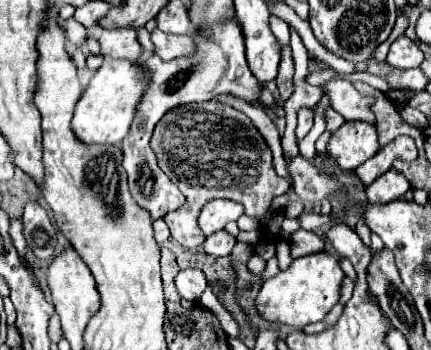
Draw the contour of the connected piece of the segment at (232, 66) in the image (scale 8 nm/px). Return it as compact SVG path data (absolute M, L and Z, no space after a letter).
M237 20L209 26L205 32L197 32L195 40L197 40L197 54L193 58L177 58L177 60L165 62L157 54L153 54L141 60L141 64L149 68L149 88L145 88L145 96L141 98L141 104L137 104L131 130L123 140L123 168L129 176L129 192L133 200L141 208L145 208L153 220L163 218L165 214L183 206L185 202L185 196L179 192L179 188L157 166L155 154L149 146L153 128L165 116L165 112L169 112L175 106L213 100L217 94L233 94L243 98L249 104L255 104L255 106L261 104L259 102L261 84L253 78L247 66L243 32Z

